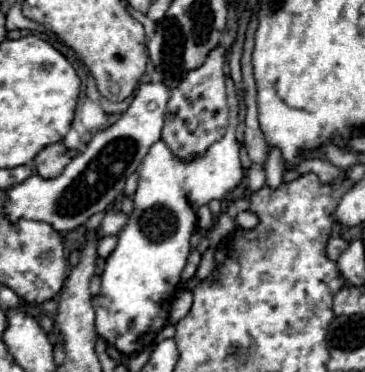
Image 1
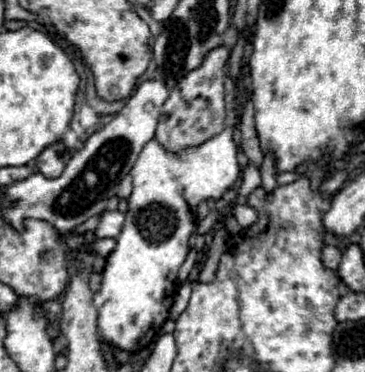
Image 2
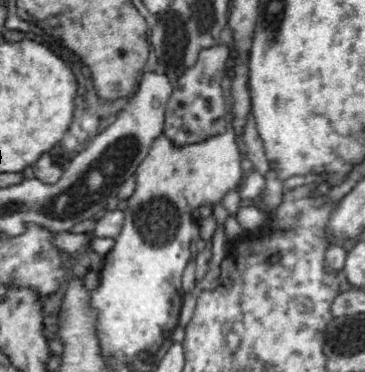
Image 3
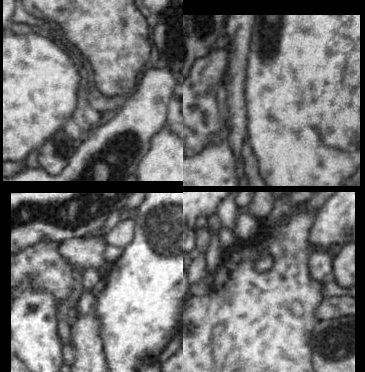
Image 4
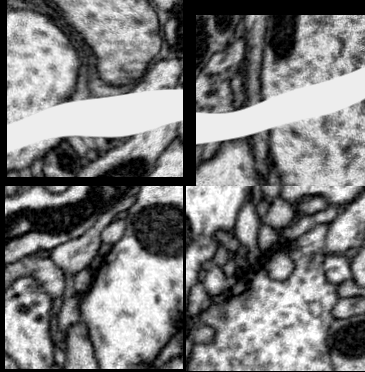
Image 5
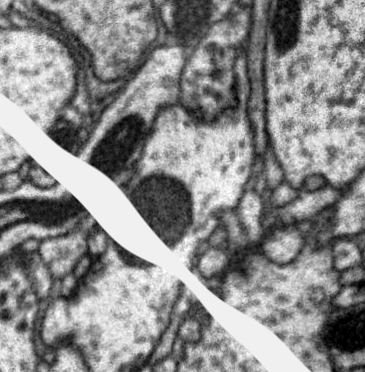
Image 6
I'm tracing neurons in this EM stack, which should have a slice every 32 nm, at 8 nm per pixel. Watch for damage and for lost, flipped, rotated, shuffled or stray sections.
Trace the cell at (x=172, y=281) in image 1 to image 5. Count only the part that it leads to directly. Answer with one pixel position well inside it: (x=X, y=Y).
(x=138, y=295)

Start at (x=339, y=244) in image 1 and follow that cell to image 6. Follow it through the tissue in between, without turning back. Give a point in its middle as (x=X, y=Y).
(x=347, y=254)

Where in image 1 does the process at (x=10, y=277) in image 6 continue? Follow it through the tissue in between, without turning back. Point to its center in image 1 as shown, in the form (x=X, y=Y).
(x=28, y=343)

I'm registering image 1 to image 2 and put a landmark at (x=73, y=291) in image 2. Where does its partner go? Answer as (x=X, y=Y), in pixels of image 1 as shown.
(x=70, y=291)

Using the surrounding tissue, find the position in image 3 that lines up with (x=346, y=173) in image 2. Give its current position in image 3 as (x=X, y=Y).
(x=359, y=172)

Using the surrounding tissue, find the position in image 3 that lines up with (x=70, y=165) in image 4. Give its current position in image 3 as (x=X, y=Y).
(x=66, y=175)

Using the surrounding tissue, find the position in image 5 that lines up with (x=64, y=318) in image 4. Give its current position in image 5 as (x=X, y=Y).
(x=56, y=319)

